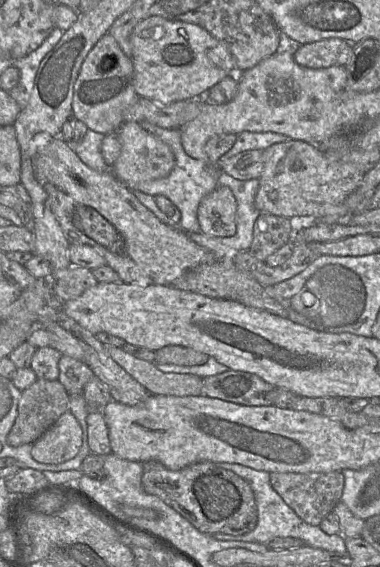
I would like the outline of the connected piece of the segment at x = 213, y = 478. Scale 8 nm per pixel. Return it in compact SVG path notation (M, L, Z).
M158 461L144 462L142 488L158 496L205 534L244 535L257 526L258 509L250 484L213 462L197 462L177 471L167 469Z

